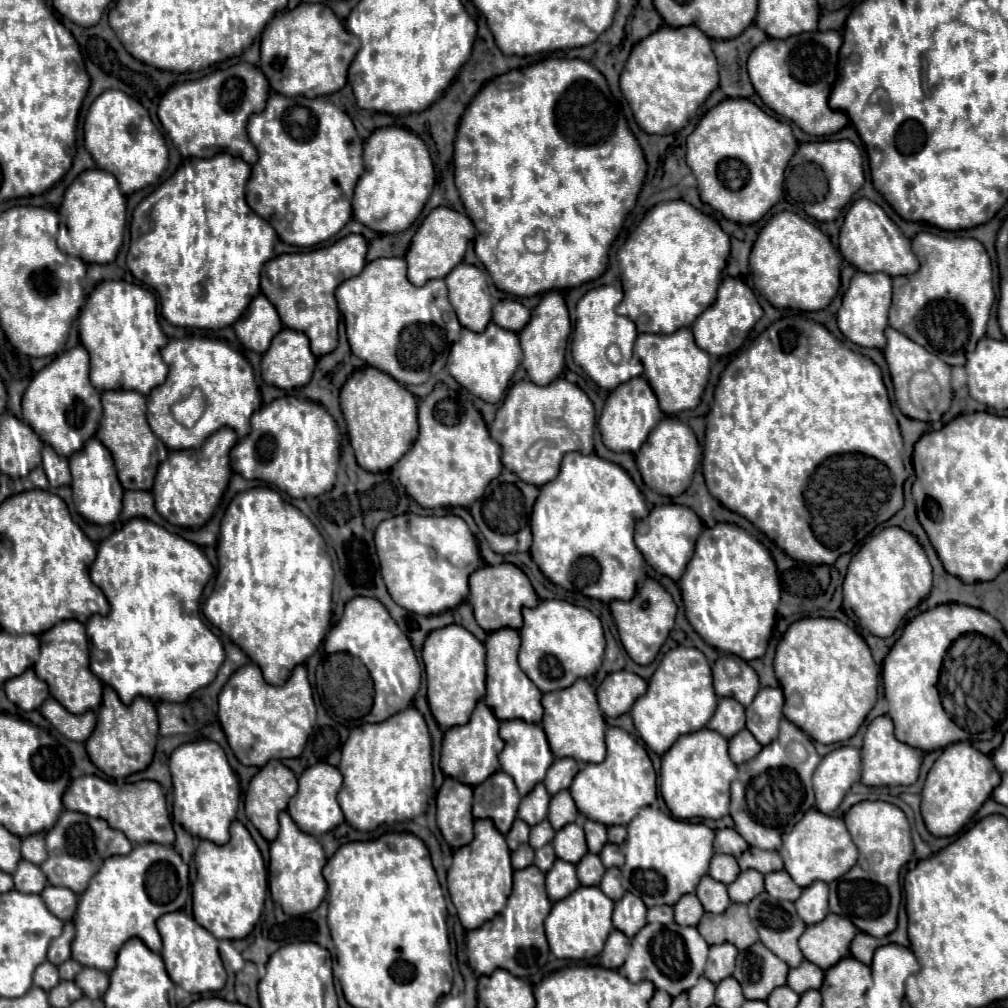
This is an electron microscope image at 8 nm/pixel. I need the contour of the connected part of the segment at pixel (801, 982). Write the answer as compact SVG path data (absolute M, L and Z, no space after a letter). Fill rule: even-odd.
M804 960L798 968L792 968L788 972L788 986L796 994L802 994L802 992L806 992L810 988L820 988L822 980L824 980L824 972L816 964L812 964L808 960Z

